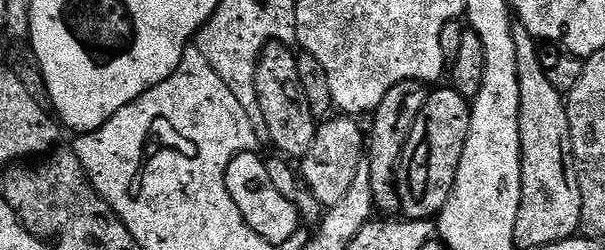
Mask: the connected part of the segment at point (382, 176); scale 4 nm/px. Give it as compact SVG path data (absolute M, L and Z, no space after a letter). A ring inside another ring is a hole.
M404 81L387 95L383 95L383 103L373 110L373 130L370 128L367 133L367 160L371 167L371 188L374 192L374 203L378 210L385 215L393 215L400 210L401 197L397 194L397 179L399 166L405 158L405 144L409 142L411 131L415 127L415 119L423 111L427 103L430 90L419 81Z

